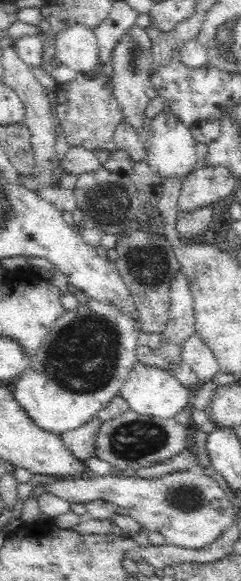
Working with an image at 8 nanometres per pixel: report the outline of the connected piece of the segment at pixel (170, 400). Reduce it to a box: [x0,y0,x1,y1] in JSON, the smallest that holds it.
[119,362,193,420]

